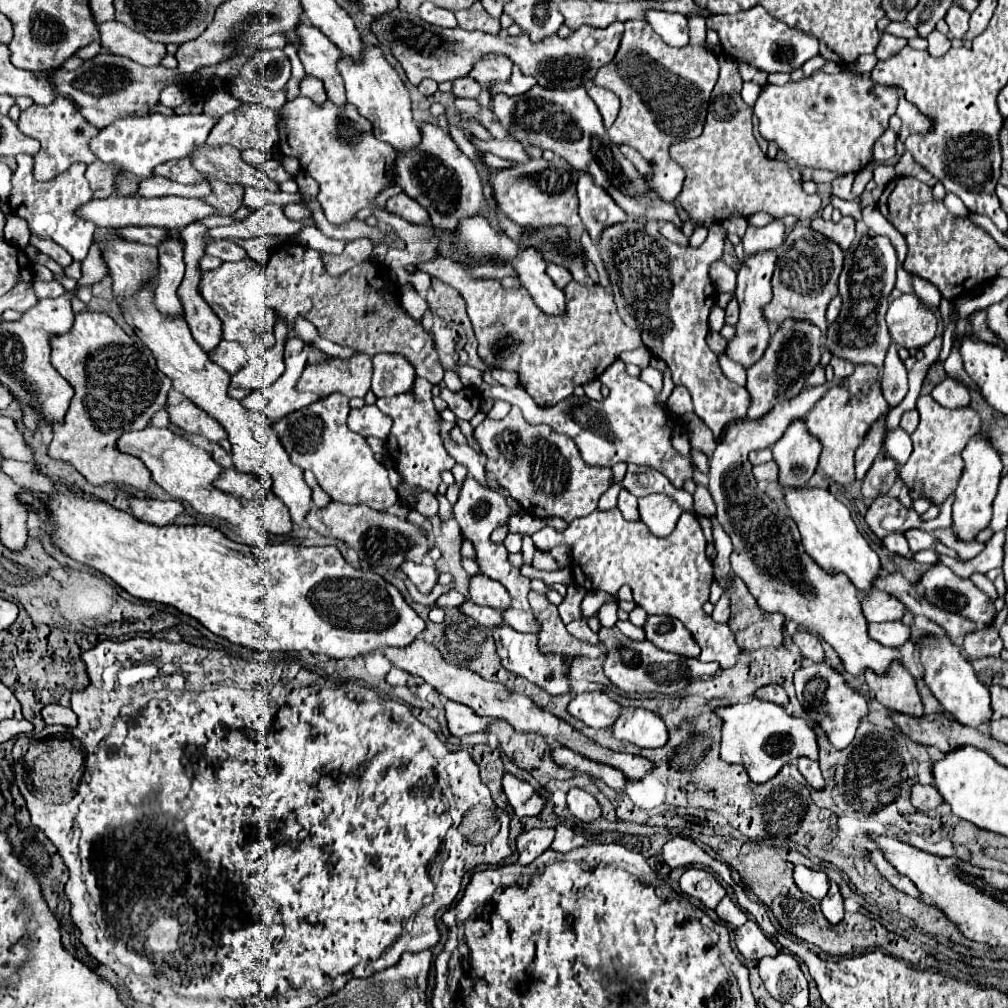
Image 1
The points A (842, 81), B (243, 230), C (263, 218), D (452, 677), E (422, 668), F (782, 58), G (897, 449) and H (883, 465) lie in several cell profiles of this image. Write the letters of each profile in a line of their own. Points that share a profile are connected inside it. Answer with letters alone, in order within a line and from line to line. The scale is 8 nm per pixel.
A
B C
D E
F
G
H

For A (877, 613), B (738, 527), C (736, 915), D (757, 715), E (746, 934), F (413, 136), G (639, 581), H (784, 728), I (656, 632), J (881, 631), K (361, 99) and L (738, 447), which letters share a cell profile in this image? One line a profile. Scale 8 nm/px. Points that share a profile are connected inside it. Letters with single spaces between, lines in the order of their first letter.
A
B L
C
D H
E
F K
G
I
J

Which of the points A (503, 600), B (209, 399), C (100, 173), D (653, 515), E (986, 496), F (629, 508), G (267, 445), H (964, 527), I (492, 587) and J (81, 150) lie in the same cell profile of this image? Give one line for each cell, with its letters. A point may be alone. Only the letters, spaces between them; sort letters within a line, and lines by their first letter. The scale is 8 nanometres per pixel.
A I
B G
C
D
E H
F
J

